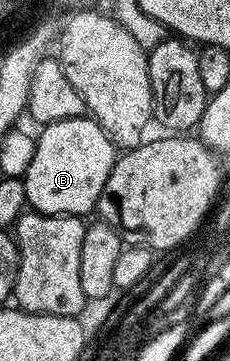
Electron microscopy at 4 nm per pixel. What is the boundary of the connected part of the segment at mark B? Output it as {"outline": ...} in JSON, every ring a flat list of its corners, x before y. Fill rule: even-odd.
{"outline":[[93,117,65,119,55,123,47,123,36,135,35,152,32,153,31,164,24,176,26,186,26,202,33,210,42,215,76,215,86,217,98,206,98,198,104,189,104,181,108,181,108,173,112,173,116,158,116,144,106,136,106,130]]}

